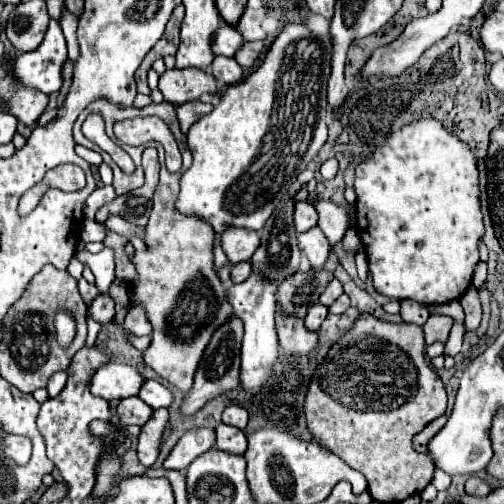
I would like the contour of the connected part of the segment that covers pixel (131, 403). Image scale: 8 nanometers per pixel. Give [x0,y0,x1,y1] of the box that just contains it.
[118,398,154,426]

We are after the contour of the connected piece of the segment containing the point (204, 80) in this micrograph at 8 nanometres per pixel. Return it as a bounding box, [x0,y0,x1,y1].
[158,68,216,104]

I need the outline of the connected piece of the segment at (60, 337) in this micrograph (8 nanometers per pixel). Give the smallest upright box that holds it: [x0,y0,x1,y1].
[54,310,76,348]

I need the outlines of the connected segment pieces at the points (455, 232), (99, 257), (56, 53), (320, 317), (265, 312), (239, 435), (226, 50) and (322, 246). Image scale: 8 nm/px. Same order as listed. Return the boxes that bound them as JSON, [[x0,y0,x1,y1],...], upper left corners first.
[[354,118,484,306],[75,248,114,294],[14,20,68,94],[304,304,328,332],[228,270,278,392],[216,424,246,454],[212,22,244,58],[298,226,330,270]]

